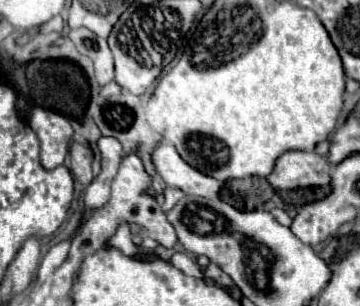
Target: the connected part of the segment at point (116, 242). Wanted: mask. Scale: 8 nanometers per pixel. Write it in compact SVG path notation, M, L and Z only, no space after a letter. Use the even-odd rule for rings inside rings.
M121 224L121 226L117 228L117 232L109 238L107 244L113 246L113 248L117 248L117 250L121 250L121 252L127 254L127 256L137 256L137 252L141 252L141 248L137 248L137 246L133 244L127 224Z

